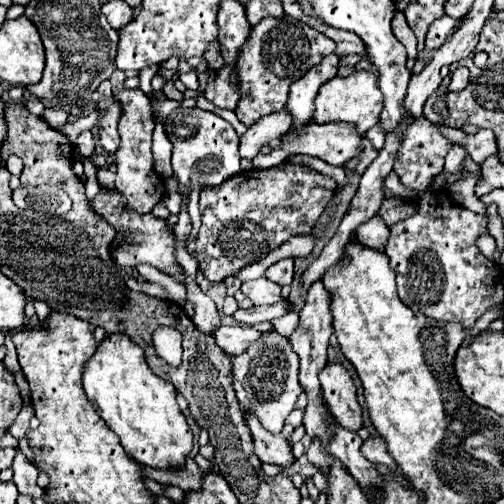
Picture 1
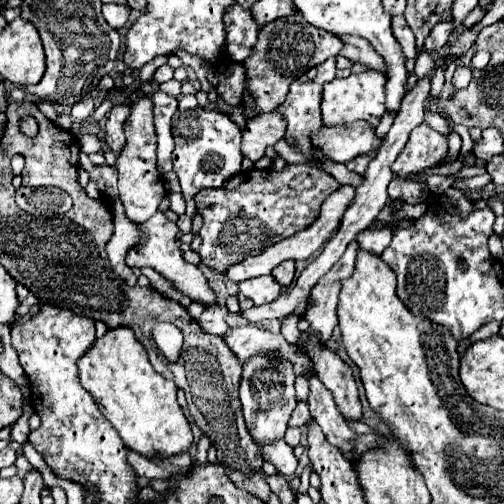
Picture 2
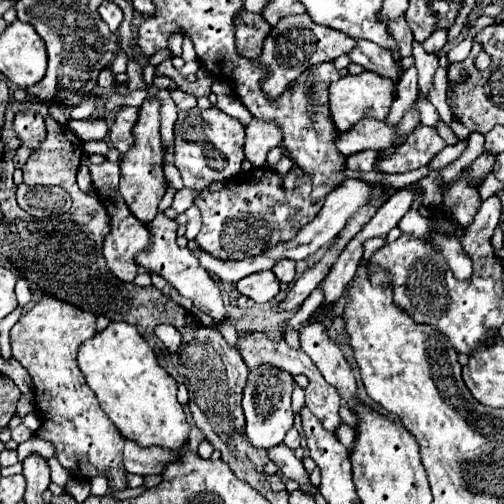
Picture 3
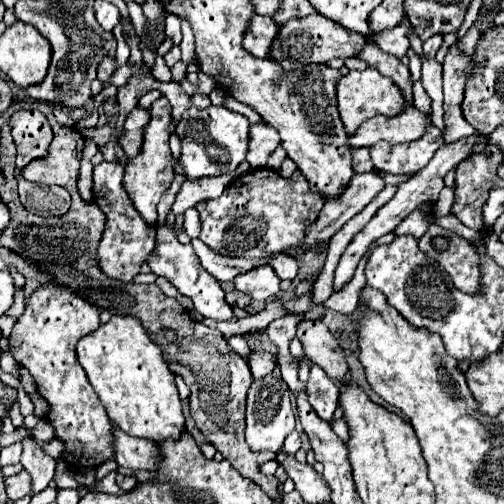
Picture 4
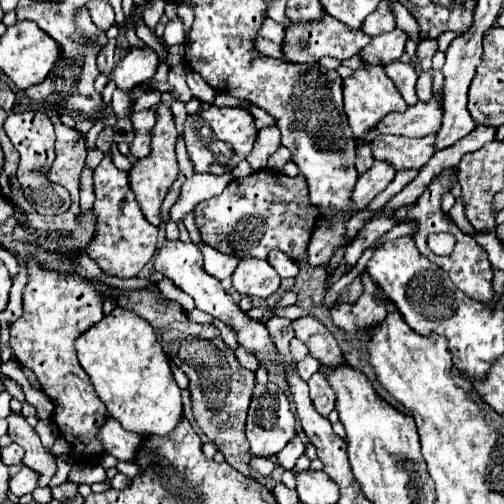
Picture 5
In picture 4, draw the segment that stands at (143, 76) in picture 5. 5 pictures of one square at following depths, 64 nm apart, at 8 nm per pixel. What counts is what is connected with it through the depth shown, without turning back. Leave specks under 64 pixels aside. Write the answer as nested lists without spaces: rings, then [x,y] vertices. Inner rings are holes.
[[[128,64],[122,66],[122,68],[118,68],[118,70],[114,72],[114,76],[110,78],[110,84],[114,84],[114,86],[124,86],[124,84],[130,80],[132,72],[134,72],[134,68],[130,68]]]

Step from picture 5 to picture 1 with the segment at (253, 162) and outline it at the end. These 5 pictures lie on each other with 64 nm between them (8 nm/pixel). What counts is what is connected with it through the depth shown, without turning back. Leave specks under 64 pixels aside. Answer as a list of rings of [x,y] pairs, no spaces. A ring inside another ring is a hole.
[[[286,108],[280,110],[274,116],[260,118],[254,126],[248,128],[248,132],[240,138],[240,156],[252,160],[256,154],[260,154],[260,148],[268,144],[270,140],[282,138],[292,126],[292,118],[288,116]]]

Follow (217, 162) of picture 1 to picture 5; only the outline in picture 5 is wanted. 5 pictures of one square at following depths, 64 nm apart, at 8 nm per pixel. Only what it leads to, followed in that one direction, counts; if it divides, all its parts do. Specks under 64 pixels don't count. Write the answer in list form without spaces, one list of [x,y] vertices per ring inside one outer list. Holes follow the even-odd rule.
[[[210,106],[208,110],[200,110],[196,114],[188,114],[184,122],[184,142],[188,150],[188,158],[194,164],[194,172],[208,172],[208,174],[224,174],[230,172],[238,162],[242,162],[256,142],[258,128],[254,126],[254,118],[244,108],[218,108]]]

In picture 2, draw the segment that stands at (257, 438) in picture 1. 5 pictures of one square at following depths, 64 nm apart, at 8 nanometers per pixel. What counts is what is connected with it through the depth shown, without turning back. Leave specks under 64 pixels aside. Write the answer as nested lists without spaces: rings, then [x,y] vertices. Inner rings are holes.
[[[276,440],[276,444],[258,444],[260,454],[264,456],[266,462],[274,464],[278,468],[278,472],[286,478],[290,478],[298,466],[298,460],[292,452],[292,448],[284,442],[284,440]]]

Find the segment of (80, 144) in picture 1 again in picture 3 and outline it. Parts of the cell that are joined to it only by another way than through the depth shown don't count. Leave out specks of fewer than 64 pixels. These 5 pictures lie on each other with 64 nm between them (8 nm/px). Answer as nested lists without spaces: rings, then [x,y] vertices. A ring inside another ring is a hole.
[[[103,140],[99,141],[85,141],[83,143],[83,150],[84,152],[92,155],[92,154],[102,154],[104,157],[107,155],[107,152],[109,151],[109,147],[107,143]]]

